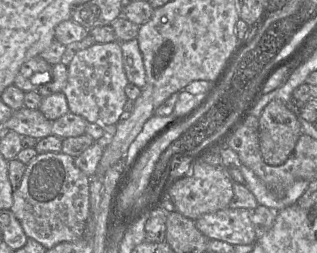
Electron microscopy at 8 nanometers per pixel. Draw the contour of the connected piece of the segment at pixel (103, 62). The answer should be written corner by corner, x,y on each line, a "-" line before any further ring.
120,42
95,43
69,55
66,65
68,79
62,93
66,96
69,111
89,123
113,129
127,113
125,87
129,81
124,71

